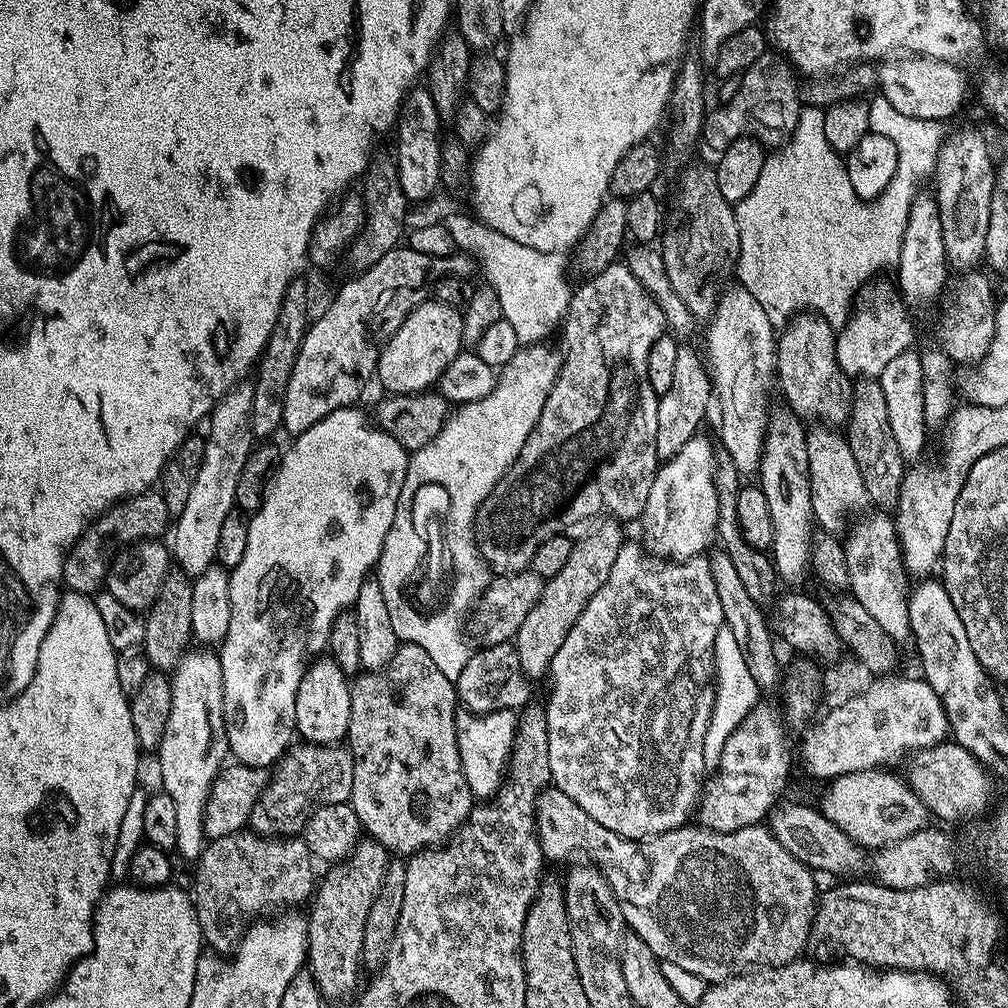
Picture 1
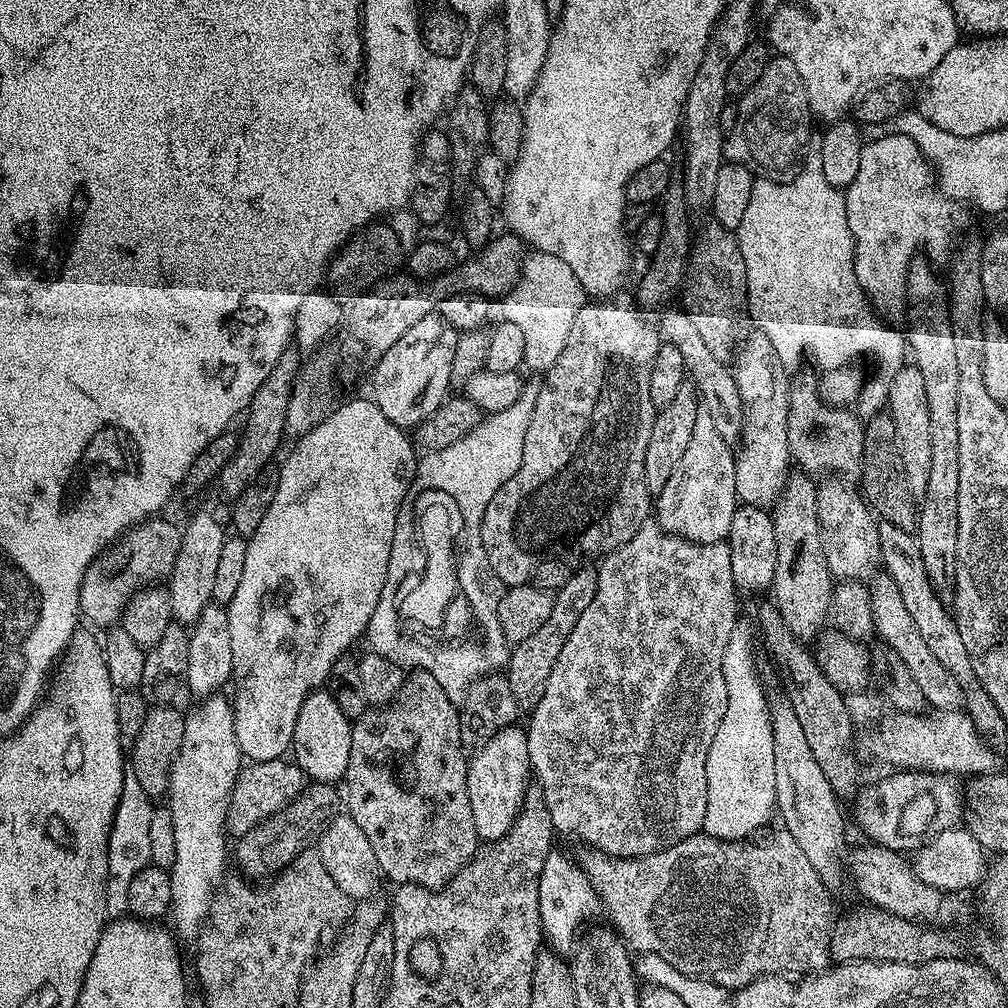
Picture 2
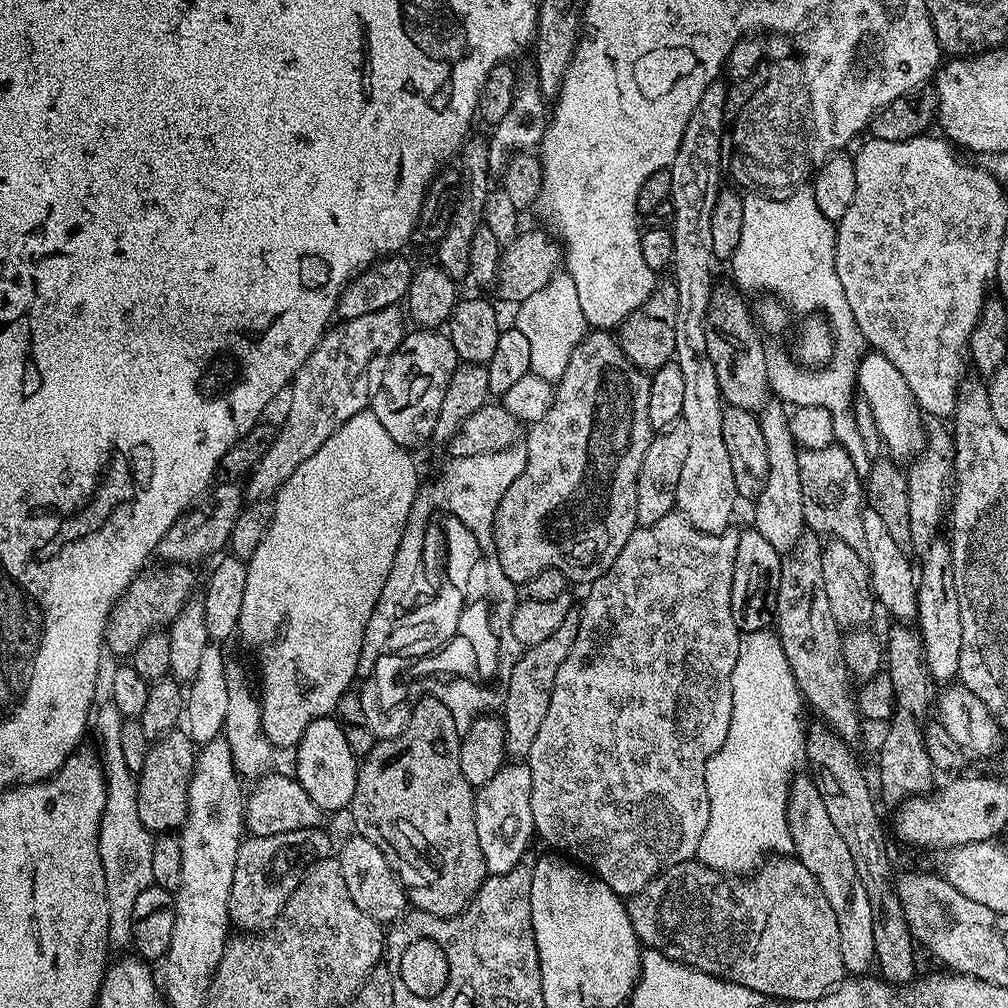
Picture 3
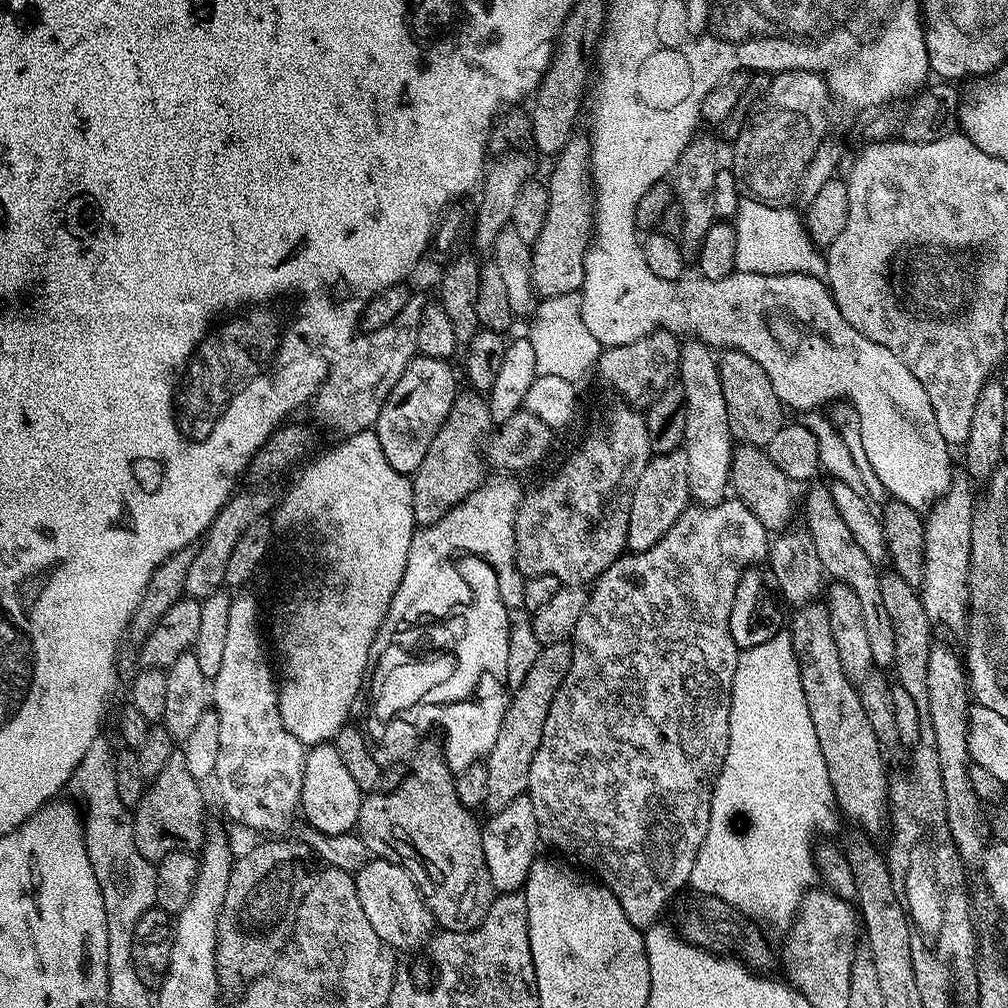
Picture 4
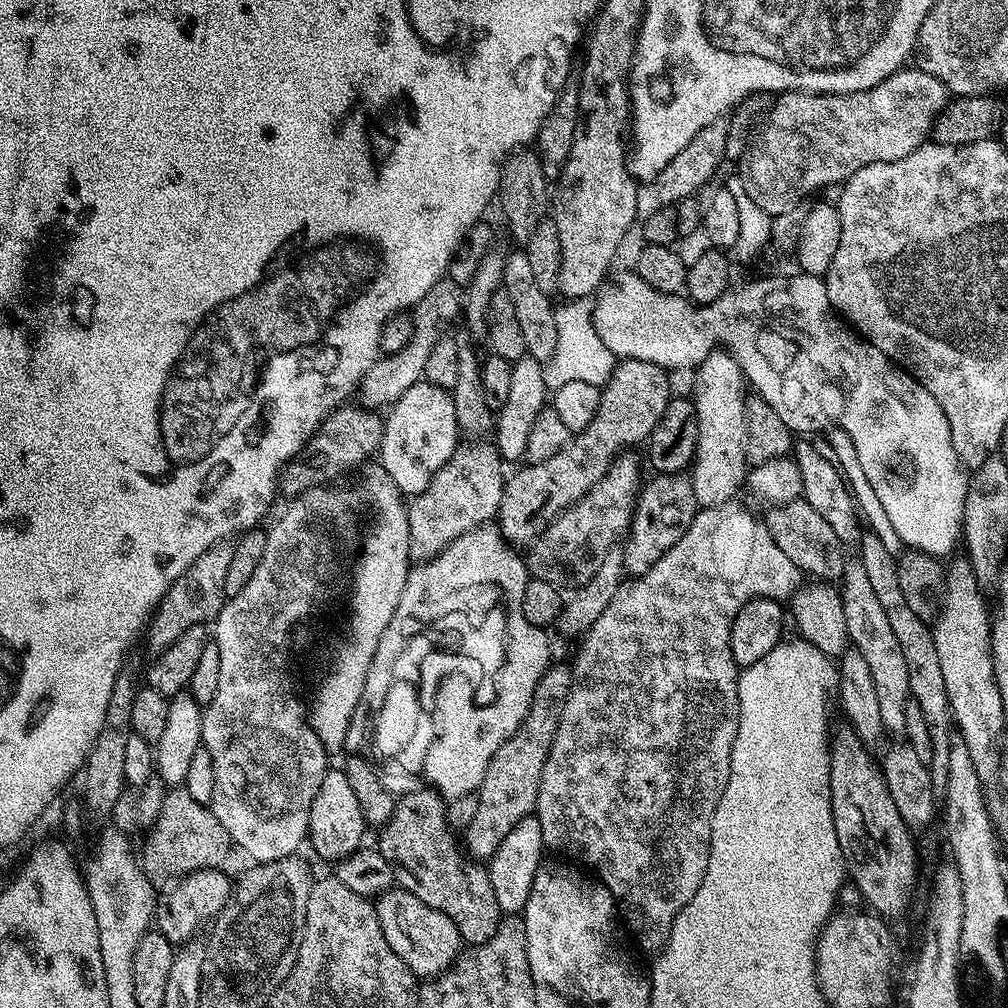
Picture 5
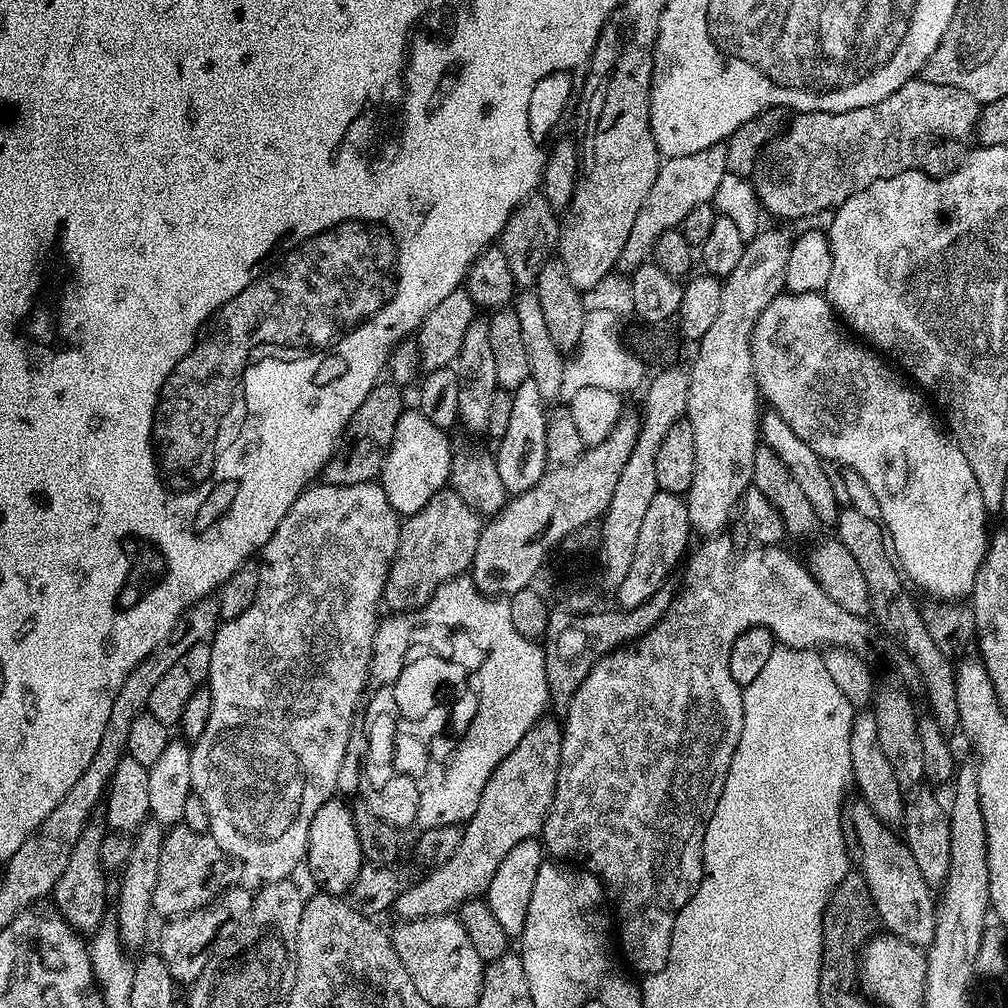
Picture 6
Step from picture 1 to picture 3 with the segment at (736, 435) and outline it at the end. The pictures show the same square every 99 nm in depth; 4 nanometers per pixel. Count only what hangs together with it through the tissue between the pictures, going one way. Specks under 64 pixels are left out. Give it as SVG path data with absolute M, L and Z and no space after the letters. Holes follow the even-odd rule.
M772 398L760 409L758 419L762 426L762 438L766 440L766 458L768 473L760 495L755 497L756 521L755 529L774 546L781 554L792 551L800 537L805 535L806 525L802 514L802 481L798 478L798 458L800 452L792 439L792 431L788 425L790 412L781 401Z

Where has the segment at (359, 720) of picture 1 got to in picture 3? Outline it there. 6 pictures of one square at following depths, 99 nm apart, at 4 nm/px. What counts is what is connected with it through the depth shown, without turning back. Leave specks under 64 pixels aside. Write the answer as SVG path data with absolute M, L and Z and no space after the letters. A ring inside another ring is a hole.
M434 698L429 704L418 705L408 720L408 728L406 724L406 727L397 736L377 739L367 756L359 761L356 769L354 798L350 805L352 820L356 823L355 831L370 842L374 842L374 846L378 846L378 850L382 850L386 862L394 869L396 877L400 880L400 885L405 890L409 905L413 909L441 918L456 916L459 912L463 912L466 905L474 898L476 891L482 886L484 879L490 875L486 862L482 858L482 846L478 846L478 826L474 826L474 806L476 805L474 789L470 782L466 782L466 778L462 778L462 765L458 763L461 739L461 725L456 724L454 715L450 714L450 710L446 708L440 698Z

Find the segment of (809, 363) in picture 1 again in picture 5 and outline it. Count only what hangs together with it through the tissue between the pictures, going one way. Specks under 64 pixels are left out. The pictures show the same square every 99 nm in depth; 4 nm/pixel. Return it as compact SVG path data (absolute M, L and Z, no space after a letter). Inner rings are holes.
M858 562L845 563L844 575L838 587L842 606L846 610L848 639L855 651L860 652L870 666L885 733L903 733L906 726L907 704L912 700L910 673L906 671L906 657L902 654L902 646L898 646L898 638L890 626L890 618L886 618L886 610L882 610L882 605L874 594L874 586L870 586L866 566Z

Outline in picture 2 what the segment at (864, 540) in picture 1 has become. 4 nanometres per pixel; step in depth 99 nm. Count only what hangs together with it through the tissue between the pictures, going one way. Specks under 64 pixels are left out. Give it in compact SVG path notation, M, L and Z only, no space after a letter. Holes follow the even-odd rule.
M880 574L880 577L872 584L872 590L867 593L869 605L872 607L873 626L875 635L884 639L892 647L895 659L910 672L917 689L922 690L925 695L925 702L933 709L941 713L949 713L959 709L962 704L962 689L959 679L934 658L934 653L930 651L930 646L926 646L926 641L922 639L922 634L914 626L914 620L910 618L910 612L902 603L902 598L898 594L896 583L887 574Z

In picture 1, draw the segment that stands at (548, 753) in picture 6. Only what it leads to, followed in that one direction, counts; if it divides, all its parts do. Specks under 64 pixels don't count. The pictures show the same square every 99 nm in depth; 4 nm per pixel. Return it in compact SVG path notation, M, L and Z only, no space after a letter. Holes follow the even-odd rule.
M614 522L608 523L612 524L606 524L600 532L592 532L584 540L573 543L572 553L570 559L566 561L566 566L562 566L562 570L558 570L558 574L554 574L550 579L544 581L544 589L534 610L530 610L530 614L526 614L525 620L522 621L522 626L518 626L514 637L518 666L522 666L522 674L528 677L529 681L537 682L536 680L542 679L543 676L545 679L549 675L554 662L554 654L558 654L562 642L566 642L566 634L570 634L574 622L578 622L582 610L586 610L586 602L590 602L590 598L594 598L594 594L598 594L602 582L606 582L606 577L609 576L610 569L614 566L614 558L618 558L618 550L624 543L624 537L618 528L620 526Z

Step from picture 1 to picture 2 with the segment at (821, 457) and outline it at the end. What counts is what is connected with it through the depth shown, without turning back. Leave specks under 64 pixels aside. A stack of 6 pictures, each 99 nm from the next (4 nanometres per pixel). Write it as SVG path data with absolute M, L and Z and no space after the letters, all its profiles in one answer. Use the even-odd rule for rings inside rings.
M828 478L819 483L816 492L818 504L818 524L821 535L822 554L825 555L827 568L832 576L838 580L864 580L880 559L880 543L878 542L878 524L869 510L864 498L853 488L847 488L847 484L840 478Z

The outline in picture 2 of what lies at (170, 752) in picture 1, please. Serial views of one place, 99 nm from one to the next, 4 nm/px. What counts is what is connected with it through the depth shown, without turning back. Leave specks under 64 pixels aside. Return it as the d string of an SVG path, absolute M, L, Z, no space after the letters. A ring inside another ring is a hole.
M213 694L201 704L204 704L201 708L194 709L192 713L189 711L185 715L182 746L176 755L166 793L166 800L172 809L174 818L175 839L174 866L168 872L170 898L172 899L170 920L176 923L175 935L181 941L188 940L188 942L195 941L200 935L201 928L208 921L212 899L216 896L216 890L226 876L224 867L227 866L228 860L230 864L230 840L226 835L227 812L235 780L242 769L242 753L234 730L233 705L229 697L227 700L224 694Z

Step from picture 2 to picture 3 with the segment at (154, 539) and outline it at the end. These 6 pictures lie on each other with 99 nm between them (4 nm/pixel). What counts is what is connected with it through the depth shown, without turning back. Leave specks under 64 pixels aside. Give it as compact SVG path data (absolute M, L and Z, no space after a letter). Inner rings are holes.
M184 564L160 567L164 568L156 568L153 572L141 571L113 606L108 615L108 624L104 628L104 642L109 653L112 651L116 656L131 657L141 642L171 624L184 606L193 599L192 587L196 584L196 576L191 567Z

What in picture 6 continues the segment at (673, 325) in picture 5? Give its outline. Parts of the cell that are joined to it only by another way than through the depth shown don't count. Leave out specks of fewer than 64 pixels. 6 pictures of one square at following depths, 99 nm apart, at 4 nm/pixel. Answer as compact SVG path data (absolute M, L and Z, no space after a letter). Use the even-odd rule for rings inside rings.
M798 292L776 296L774 302L770 302L768 311L763 312L758 318L752 335L752 365L759 395L763 399L765 396L772 403L769 405L778 414L782 414L782 418L786 418L786 426L790 426L790 430L794 430L794 434L798 434L798 438L802 438L802 442L806 442L806 446L810 446L810 450L814 450L814 454L818 454L821 460L825 462L833 460L836 464L844 464L845 469L852 469L859 474L859 483L868 487L869 494L876 497L876 504L880 507L878 516L890 537L891 551L903 575L911 583L913 580L922 591L929 592L932 595L930 597L940 602L960 602L963 596L964 599L971 597L976 575L988 549L987 543L980 544L980 520L989 519L990 516L988 508L982 502L982 490L978 490L978 478L974 478L974 470L970 470L970 462L966 462L966 454L962 454L955 440L941 425L941 429L936 425L937 413L933 405L927 399L916 400L915 394L908 392L907 386L900 384L898 377L892 376L894 370L887 359L874 354L871 347L865 346L847 331L840 332L839 327L841 328L841 325L838 323L837 313L828 303L827 295L819 292Z

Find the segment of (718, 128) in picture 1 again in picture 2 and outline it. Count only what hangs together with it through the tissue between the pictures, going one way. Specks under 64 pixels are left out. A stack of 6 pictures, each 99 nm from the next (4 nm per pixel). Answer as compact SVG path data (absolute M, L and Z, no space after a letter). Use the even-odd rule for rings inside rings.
M773 55L768 61L762 78L754 82L747 92L739 97L736 121L727 129L724 138L723 159L729 164L743 164L753 170L765 168L765 173L776 174L788 168L796 160L796 155L808 144L808 99L806 86L790 62L790 58Z

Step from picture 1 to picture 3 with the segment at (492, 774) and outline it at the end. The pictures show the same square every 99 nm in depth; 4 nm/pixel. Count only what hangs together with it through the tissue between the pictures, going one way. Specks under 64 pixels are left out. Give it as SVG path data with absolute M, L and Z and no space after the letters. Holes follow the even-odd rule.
M508 762L504 767L490 778L481 788L475 789L474 795L476 805L474 806L474 826L478 826L478 846L482 846L482 858L486 862L489 873L497 876L506 874L514 868L521 867L524 851L528 848L528 843L534 840L534 829L532 827L532 811L530 810L530 770L527 763Z

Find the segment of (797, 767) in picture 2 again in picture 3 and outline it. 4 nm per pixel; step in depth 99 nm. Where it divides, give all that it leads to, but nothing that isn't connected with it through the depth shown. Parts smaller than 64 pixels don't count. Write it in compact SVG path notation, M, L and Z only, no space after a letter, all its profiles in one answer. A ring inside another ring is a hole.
M797 775L788 785L788 825L792 852L802 862L802 866L814 874L814 882L822 886L822 894L826 894L826 902L830 902L830 910L834 910L844 971L856 978L863 977L867 973L864 971L873 967L876 958L870 894L866 894L866 889L862 887L862 878L858 878L858 869L850 859L846 841L838 834L830 819L826 802L822 802L822 794L818 794L818 786L807 775Z

